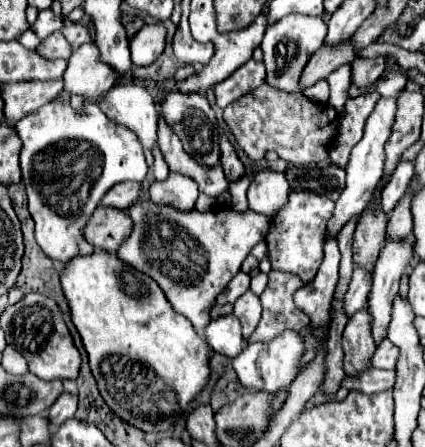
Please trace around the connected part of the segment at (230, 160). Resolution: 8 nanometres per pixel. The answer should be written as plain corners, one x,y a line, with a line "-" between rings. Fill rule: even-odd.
221,136
221,166
223,166
225,178
229,182
235,182
235,180
239,180
239,178
245,176
245,166
237,158
235,148
231,146
231,142
225,136

